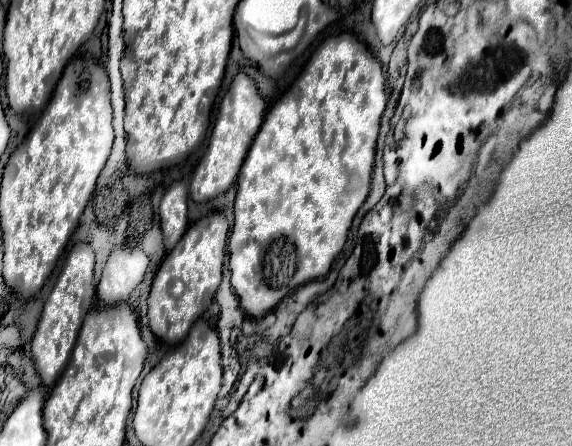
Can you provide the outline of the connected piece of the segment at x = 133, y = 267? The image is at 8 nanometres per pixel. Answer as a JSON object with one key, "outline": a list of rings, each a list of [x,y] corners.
{"outline":[[[112,248],[98,282],[98,298],[108,306],[128,300],[130,292],[142,282],[146,268],[148,256],[144,250]]]}

